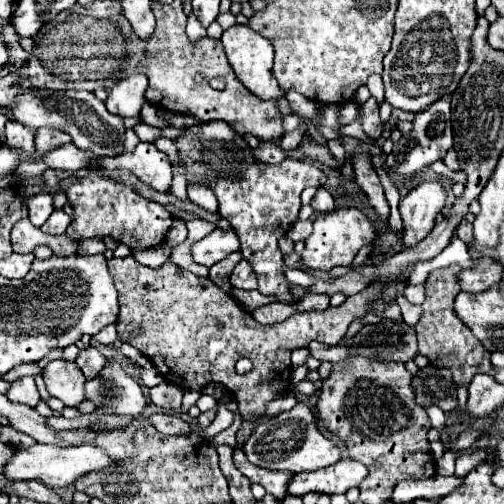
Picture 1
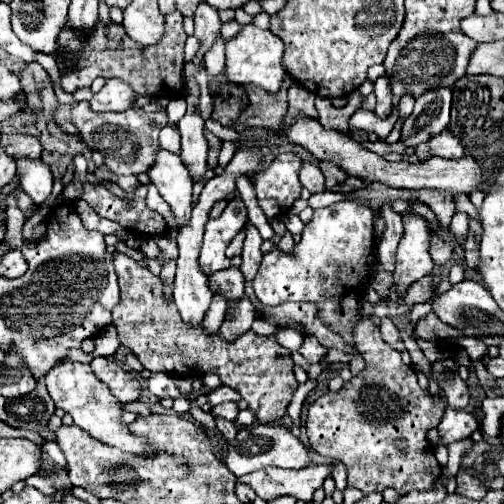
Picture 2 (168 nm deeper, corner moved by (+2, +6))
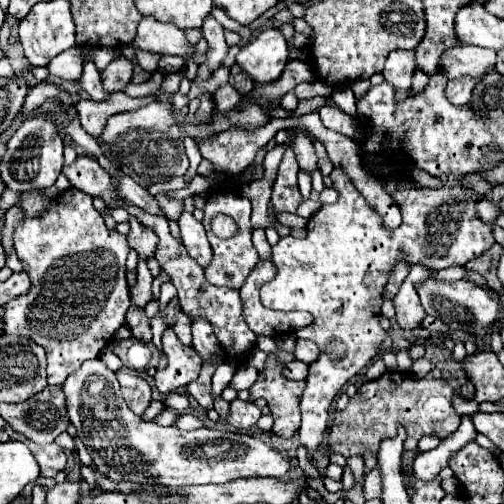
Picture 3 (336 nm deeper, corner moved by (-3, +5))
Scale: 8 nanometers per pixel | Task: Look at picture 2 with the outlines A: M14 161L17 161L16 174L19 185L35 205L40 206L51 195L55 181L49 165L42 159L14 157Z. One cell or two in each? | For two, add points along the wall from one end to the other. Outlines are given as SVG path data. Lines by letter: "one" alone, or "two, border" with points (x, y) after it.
A: one

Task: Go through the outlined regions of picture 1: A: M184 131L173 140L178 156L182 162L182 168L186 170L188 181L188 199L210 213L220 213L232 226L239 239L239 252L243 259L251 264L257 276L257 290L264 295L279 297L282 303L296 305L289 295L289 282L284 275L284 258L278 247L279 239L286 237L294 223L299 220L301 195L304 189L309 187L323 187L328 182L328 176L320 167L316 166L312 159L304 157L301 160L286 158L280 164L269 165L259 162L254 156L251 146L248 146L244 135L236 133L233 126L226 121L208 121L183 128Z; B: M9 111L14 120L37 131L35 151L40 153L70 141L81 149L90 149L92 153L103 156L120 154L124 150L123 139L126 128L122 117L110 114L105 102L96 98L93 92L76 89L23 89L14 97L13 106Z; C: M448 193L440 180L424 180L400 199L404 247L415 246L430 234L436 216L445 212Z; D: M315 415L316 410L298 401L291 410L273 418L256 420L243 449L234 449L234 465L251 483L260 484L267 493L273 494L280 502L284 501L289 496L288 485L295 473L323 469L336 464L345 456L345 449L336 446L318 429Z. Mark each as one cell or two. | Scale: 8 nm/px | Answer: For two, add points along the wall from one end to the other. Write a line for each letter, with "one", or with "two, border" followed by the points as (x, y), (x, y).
A: two, border (188, 185), (190, 183), (205, 185), (214, 194), (219, 212)
B: two, border (37, 131), (43, 126), (58, 129), (66, 133), (72, 140)
C: one
D: two, border (243, 449), (242, 451), (245, 456), (257, 465), (268, 469), (289, 469), (295, 472)

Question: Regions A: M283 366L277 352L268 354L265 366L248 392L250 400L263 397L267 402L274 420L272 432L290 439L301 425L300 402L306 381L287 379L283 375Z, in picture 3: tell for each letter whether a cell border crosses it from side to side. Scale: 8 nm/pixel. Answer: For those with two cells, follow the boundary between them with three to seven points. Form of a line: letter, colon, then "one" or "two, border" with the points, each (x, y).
A: one

